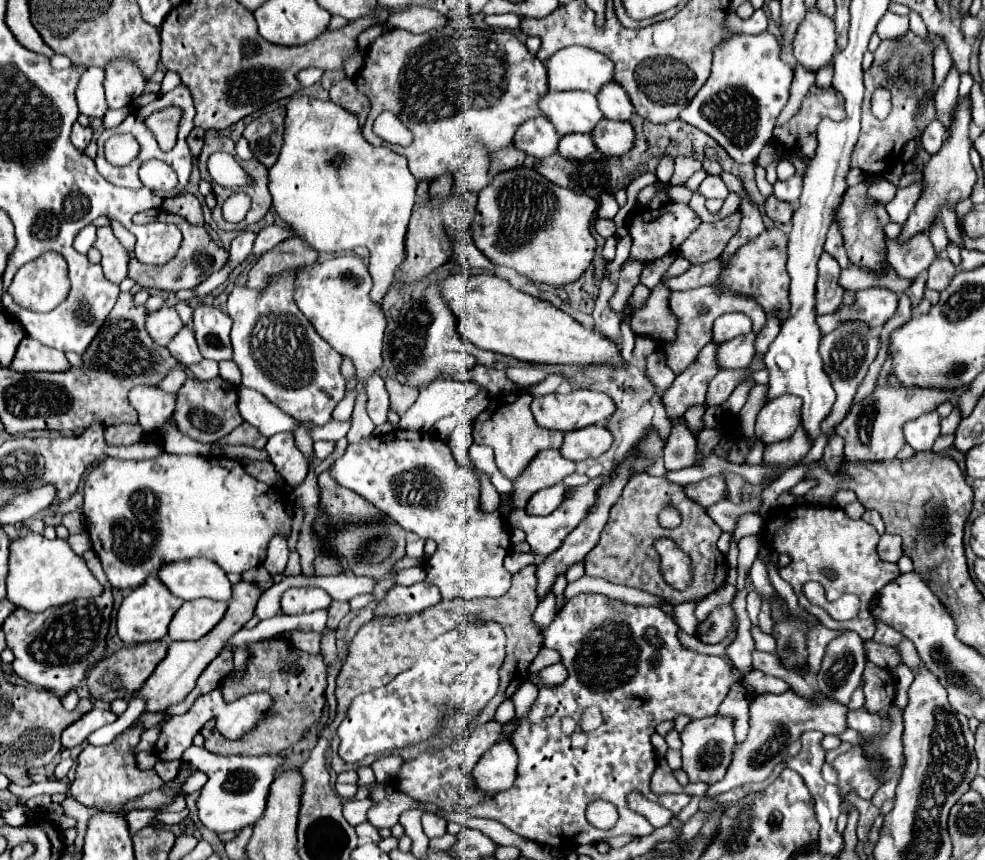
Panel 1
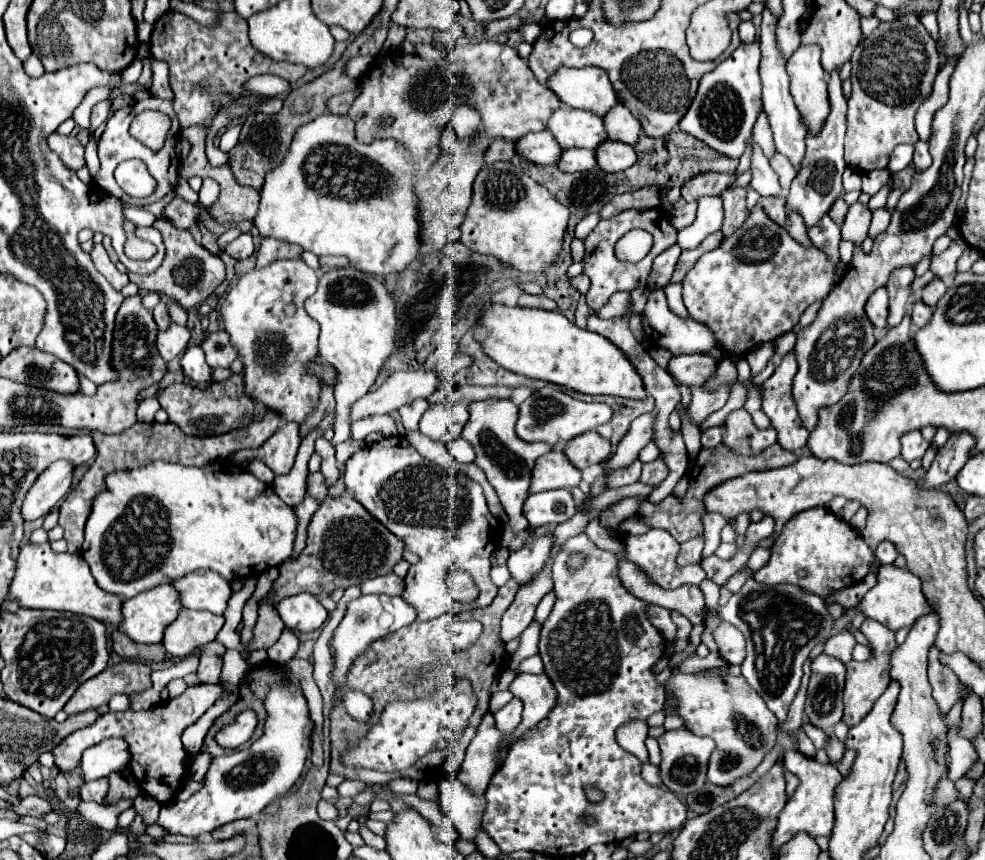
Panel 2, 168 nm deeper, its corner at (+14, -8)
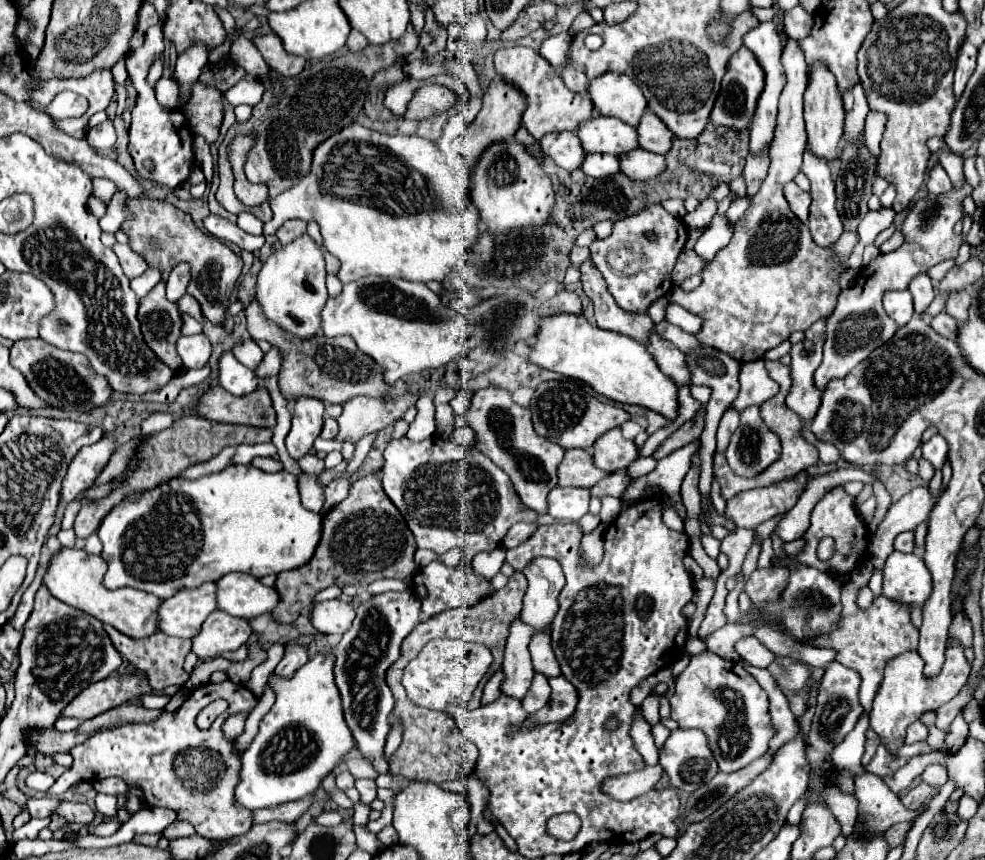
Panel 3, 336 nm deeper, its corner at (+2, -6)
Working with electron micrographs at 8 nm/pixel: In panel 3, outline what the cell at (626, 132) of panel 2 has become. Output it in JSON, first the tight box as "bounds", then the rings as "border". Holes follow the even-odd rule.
{"bounds":[636,110,672,154],"border":[[[650,110],[642,116],[642,122],[636,128],[638,132],[638,144],[648,150],[648,152],[656,152],[656,154],[666,154],[670,150],[670,142],[672,142],[672,132],[666,128],[666,124],[654,116]]]}

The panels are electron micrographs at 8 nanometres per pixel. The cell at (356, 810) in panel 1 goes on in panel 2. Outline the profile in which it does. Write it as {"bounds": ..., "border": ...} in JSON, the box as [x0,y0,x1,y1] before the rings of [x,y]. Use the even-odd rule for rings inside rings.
{"bounds":[318,800,338,820],"border":[[[320,800],[320,802],[318,802],[318,816],[324,818],[324,820],[336,820],[338,810],[336,810],[334,804],[330,804],[330,802],[326,802],[326,800]]]}

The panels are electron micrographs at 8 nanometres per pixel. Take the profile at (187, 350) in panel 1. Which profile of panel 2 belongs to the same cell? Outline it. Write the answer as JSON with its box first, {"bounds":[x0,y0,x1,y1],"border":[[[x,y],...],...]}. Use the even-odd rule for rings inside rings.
{"bounds":[178,346,214,384],"border":[[[190,346],[178,362],[184,368],[184,374],[190,376],[194,382],[200,382],[200,384],[214,382],[212,380],[212,366],[208,366],[204,350],[200,346]]]}

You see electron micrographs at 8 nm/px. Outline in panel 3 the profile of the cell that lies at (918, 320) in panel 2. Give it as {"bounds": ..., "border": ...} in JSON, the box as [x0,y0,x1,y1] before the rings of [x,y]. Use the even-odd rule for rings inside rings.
{"bounds":[930,312,958,338],"border":[[[946,312],[936,314],[936,316],[930,320],[930,326],[932,326],[940,336],[946,336],[946,338],[954,338],[954,336],[956,336],[956,330],[958,330],[958,322],[956,322],[954,318],[950,318]]]}

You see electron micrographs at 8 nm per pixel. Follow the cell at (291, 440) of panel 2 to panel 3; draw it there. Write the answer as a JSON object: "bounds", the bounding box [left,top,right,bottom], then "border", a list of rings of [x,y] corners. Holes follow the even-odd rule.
{"bounds":[286,398,324,460],"border":[[[314,398],[296,400],[292,430],[286,436],[286,448],[294,460],[300,460],[310,452],[312,442],[322,432],[322,420],[324,420],[324,404],[320,400]]]}

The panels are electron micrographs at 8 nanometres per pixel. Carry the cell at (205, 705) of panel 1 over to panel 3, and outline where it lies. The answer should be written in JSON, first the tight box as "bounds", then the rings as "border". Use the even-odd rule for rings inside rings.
{"bounds":[48,680,256,840],"border":[[[224,680],[220,684],[208,682],[196,688],[178,710],[162,710],[160,718],[150,724],[116,726],[114,730],[98,732],[86,742],[74,746],[70,750],[74,764],[54,782],[54,786],[48,792],[52,796],[60,796],[80,780],[102,780],[108,776],[120,776],[126,784],[142,788],[144,798],[150,806],[166,806],[178,810],[178,820],[188,820],[196,828],[196,834],[204,838],[228,840],[234,836],[242,836],[252,826],[252,812],[234,806],[234,786],[238,782],[240,758],[232,754],[232,742],[228,742],[222,736],[220,726],[230,714],[250,712],[254,706],[256,698],[246,686],[234,684],[230,680]],[[216,698],[224,698],[228,702],[228,710],[220,714],[208,730],[200,730],[196,726],[196,716]],[[190,746],[218,746],[218,754],[222,754],[222,764],[218,762],[216,752],[190,750]],[[180,782],[184,782],[186,786],[180,788]]]}

